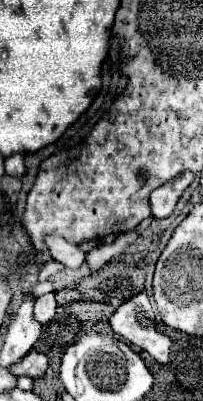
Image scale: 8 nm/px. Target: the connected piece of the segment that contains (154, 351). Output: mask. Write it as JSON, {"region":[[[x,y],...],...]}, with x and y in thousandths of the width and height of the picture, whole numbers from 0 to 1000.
{"region":[[[719,731],[660,736],[621,756],[601,756],[542,791],[542,815],[621,855],[690,865],[778,905],[828,905],[847,850],[768,825],[749,761]]]}

